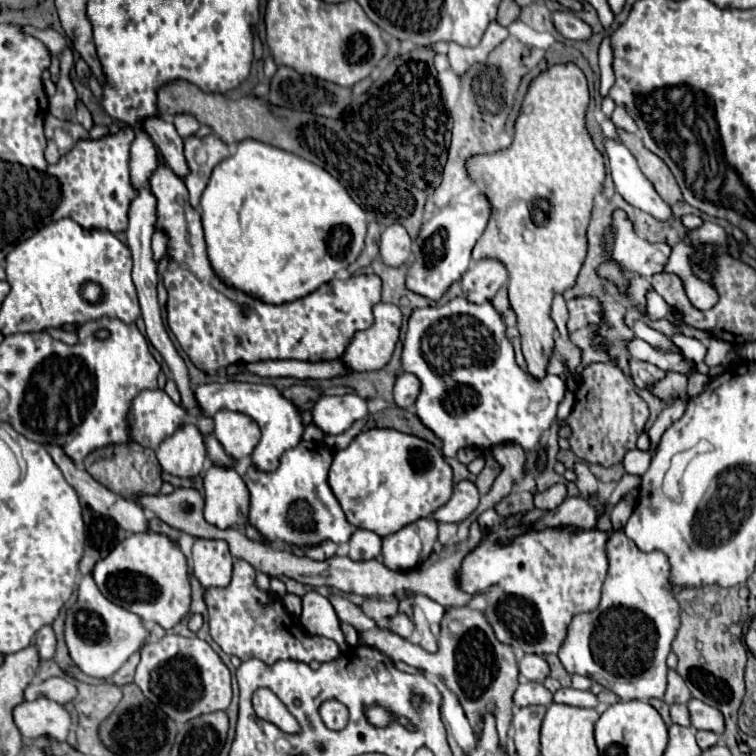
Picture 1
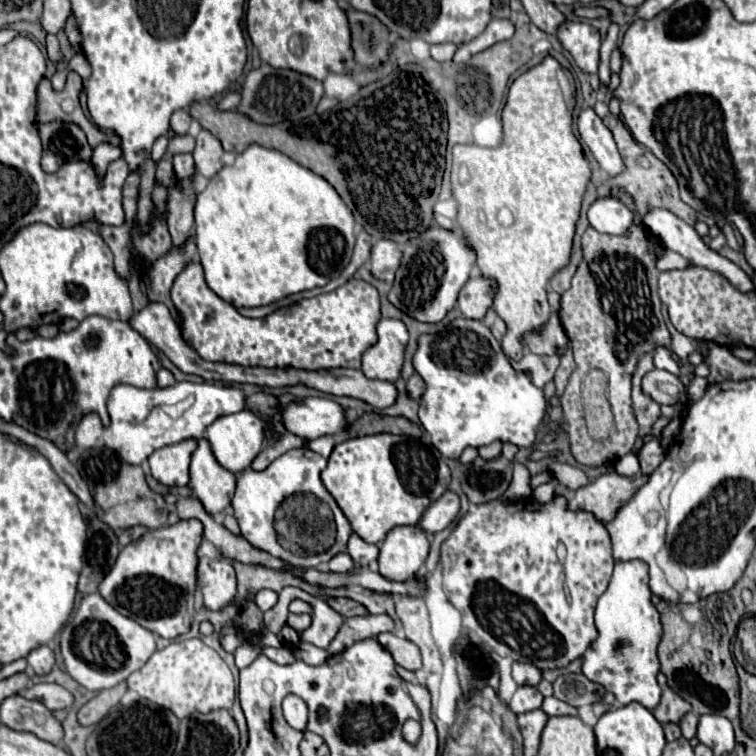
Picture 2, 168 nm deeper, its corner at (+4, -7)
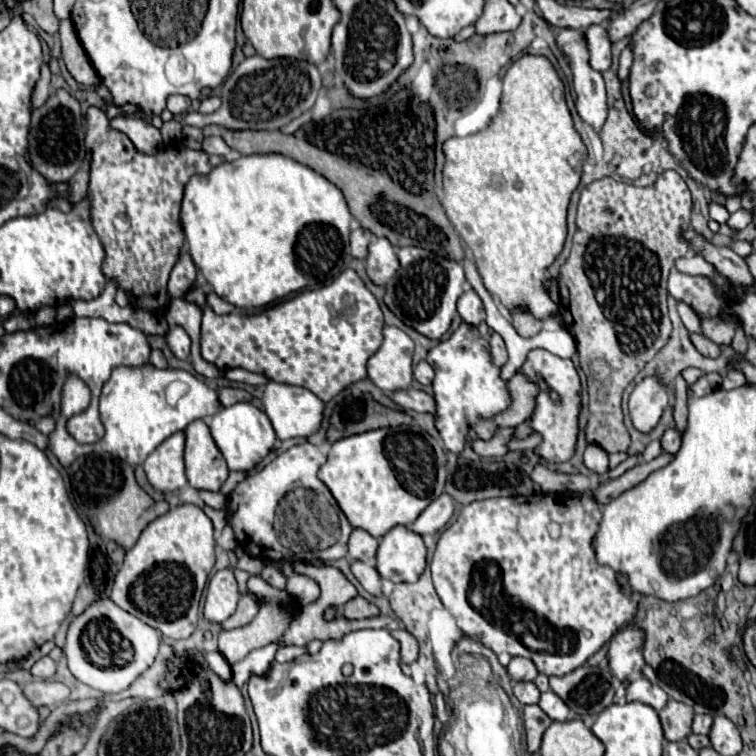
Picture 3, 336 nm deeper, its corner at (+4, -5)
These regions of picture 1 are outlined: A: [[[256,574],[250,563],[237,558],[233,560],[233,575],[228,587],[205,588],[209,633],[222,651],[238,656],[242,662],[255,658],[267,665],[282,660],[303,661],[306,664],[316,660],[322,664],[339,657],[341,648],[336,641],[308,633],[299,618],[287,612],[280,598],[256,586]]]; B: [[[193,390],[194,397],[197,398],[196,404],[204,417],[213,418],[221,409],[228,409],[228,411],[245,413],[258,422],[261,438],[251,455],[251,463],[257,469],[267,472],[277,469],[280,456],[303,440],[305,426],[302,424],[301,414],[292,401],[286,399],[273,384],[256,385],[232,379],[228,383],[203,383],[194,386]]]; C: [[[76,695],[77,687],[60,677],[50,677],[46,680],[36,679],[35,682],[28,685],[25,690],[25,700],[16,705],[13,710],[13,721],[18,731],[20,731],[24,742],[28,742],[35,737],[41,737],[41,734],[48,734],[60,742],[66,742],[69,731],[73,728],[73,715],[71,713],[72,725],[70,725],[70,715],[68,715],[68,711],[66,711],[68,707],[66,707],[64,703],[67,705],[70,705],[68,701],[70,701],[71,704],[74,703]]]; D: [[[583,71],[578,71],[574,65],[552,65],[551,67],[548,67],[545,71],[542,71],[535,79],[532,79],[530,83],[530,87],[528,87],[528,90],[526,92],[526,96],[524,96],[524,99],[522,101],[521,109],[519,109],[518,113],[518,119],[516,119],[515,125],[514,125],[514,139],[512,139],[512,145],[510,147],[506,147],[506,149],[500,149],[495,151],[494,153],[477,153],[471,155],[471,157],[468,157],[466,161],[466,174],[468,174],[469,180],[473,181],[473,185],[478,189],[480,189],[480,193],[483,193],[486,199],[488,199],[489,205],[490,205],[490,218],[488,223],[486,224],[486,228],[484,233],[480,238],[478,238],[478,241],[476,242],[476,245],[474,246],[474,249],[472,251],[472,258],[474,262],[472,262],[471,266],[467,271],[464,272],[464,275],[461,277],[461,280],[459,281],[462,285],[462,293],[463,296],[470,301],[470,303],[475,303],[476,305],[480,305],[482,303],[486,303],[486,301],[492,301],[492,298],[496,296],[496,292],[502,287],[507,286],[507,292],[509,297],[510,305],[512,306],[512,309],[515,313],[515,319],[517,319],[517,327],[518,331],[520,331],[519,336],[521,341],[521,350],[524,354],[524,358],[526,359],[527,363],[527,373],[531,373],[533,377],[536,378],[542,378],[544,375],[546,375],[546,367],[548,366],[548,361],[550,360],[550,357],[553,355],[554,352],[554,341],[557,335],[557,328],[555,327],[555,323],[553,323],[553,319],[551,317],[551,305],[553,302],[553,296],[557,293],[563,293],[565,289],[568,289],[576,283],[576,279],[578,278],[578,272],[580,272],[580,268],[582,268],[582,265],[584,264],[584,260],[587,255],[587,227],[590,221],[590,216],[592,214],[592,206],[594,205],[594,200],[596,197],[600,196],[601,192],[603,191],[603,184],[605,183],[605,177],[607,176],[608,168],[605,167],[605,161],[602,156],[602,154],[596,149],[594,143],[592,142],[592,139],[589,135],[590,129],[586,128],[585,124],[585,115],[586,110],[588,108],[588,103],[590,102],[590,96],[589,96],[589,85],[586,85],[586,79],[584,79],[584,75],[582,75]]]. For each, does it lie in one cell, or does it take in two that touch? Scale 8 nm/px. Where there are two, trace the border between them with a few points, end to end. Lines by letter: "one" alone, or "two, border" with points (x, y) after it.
A: one
B: one
C: two, border (25, 700), (34, 700), (38, 696), (45, 696), (64, 706)
D: two, border (474, 261), (482, 258), (498, 260), (507, 271), (507, 285)

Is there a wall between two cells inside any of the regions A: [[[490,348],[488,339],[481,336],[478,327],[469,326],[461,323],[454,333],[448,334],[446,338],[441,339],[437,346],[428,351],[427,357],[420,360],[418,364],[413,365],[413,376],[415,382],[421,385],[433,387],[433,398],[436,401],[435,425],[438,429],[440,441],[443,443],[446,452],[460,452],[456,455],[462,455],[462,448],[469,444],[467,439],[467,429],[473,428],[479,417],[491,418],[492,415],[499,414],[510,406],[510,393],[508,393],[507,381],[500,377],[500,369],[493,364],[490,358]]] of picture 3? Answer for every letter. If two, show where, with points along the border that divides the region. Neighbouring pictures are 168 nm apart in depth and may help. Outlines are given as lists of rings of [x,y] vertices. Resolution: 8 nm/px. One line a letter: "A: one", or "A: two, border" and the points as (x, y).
A: two, border (424, 359), (434, 371), (434, 378), (431, 383)

